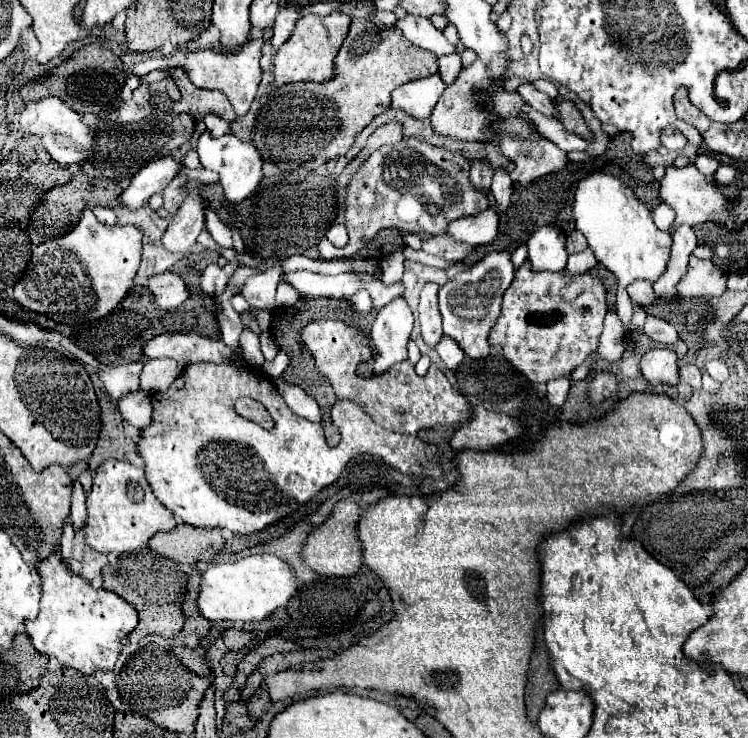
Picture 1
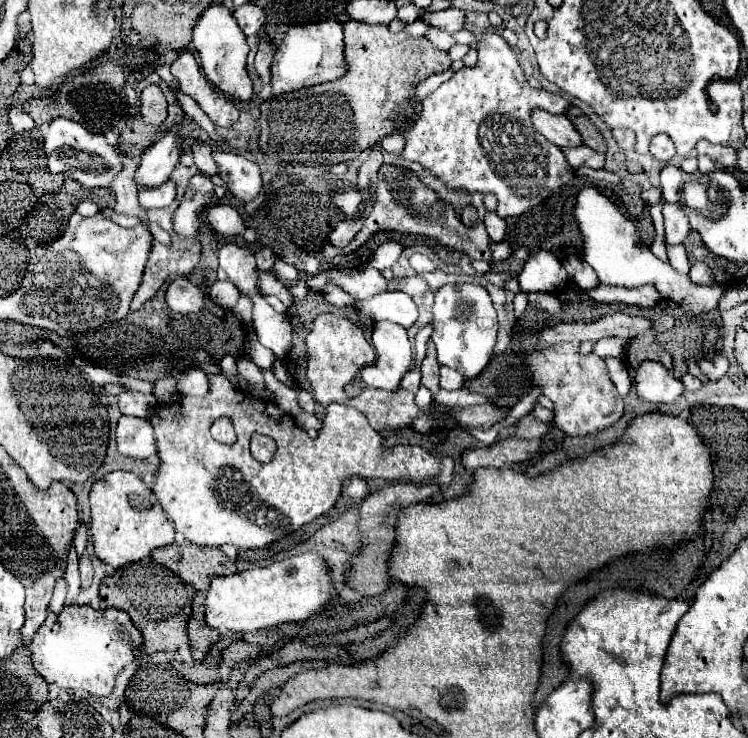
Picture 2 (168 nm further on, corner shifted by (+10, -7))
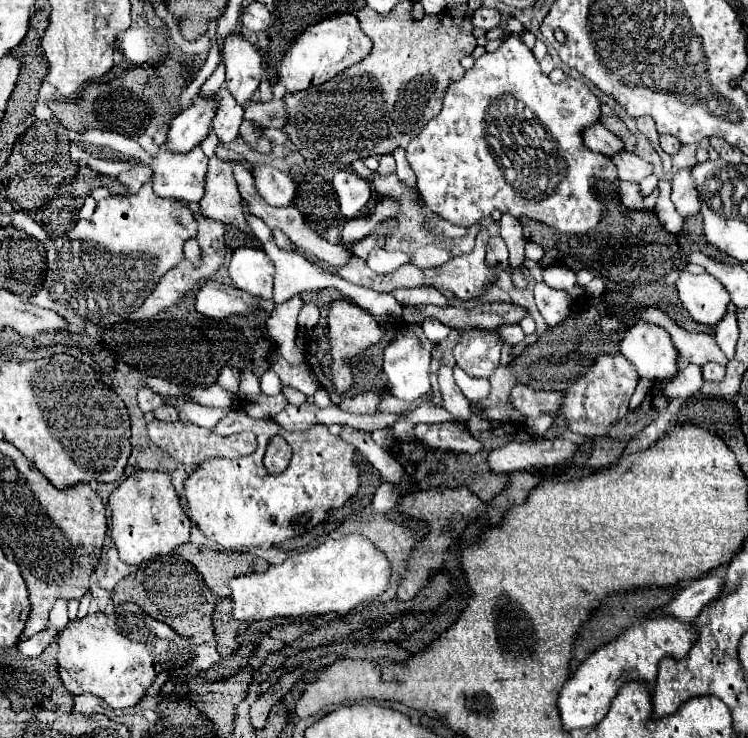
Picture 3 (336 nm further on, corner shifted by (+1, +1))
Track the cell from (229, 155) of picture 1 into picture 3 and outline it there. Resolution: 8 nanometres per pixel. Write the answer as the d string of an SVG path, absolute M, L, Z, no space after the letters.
M251 165L251 167L253 167L255 187L269 205L275 205L275 207L291 205L295 195L295 185L289 175L281 173L271 165Z

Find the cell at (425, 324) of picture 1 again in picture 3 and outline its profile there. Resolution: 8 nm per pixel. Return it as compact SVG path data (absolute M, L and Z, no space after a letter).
M441 365L439 373L439 389L441 389L441 397L443 397L443 407L455 415L457 421L467 423L471 417L471 405L465 399L465 395L461 395L461 391L457 391L457 385L453 383L453 367L451 365Z

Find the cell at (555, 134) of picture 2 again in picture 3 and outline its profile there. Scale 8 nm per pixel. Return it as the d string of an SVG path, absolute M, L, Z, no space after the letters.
M595 123L593 127L585 127L585 131L583 131L583 143L591 151L599 151L603 155L613 155L617 151L623 151L621 139L615 137L611 131L607 131L601 123Z

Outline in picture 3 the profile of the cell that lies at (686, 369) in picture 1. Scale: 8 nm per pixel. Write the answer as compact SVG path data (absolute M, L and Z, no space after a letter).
M717 363L703 365L703 379L705 381L721 381L723 373L725 373L725 369L721 365L717 365Z

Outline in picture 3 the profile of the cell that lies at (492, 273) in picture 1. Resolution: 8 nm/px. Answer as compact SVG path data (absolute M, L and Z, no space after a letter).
M465 329L453 345L453 357L471 377L489 377L499 367L501 345L497 329Z

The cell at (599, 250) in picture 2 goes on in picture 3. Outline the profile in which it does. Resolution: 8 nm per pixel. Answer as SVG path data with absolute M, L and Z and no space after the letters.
M679 269L679 279L675 285L683 307L697 323L715 327L723 319L731 299L719 279L713 279L709 273L693 275L685 269Z

